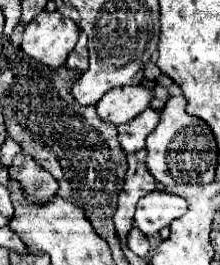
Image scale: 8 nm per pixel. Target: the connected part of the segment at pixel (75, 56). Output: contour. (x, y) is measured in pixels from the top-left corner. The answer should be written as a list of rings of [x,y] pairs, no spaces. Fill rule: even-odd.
[[[80,32],[78,44],[76,44],[76,48],[70,52],[66,64],[68,64],[70,68],[78,68],[78,70],[86,70],[86,68],[88,68],[88,48],[86,48],[86,34],[84,34],[84,32]]]

